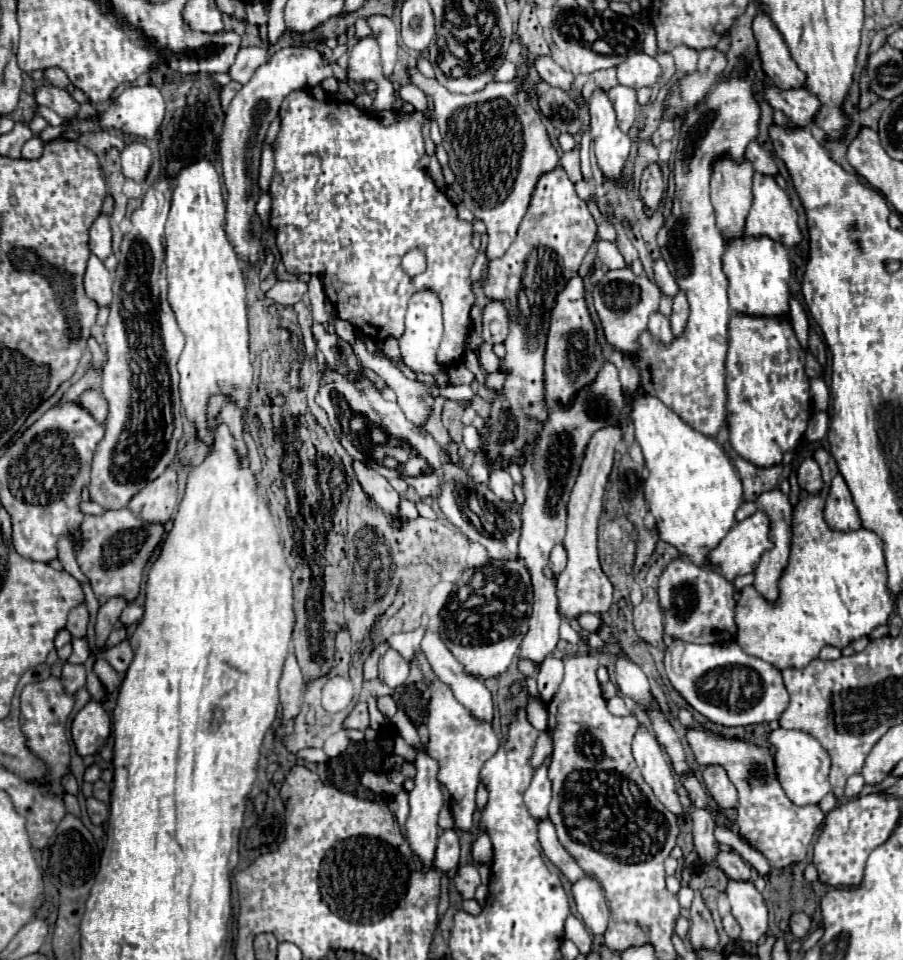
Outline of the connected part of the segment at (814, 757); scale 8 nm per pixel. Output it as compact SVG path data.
M778 728L770 734L770 740L776 746L774 760L776 760L778 780L782 782L782 788L786 790L788 798L796 806L818 804L830 792L830 782L828 782L830 756L828 756L828 752L814 738L810 738L808 734L802 734L798 730Z

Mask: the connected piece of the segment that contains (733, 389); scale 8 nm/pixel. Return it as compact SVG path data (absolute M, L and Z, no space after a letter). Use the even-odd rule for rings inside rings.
M734 314L730 320L730 346L726 358L726 420L730 428L730 444L736 454L758 468L770 468L782 462L786 452L796 452L804 440L808 420L812 416L810 406L810 380L804 374L804 350L796 340L788 318L758 318L746 314Z

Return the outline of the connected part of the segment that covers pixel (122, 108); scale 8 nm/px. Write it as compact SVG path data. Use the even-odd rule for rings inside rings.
M128 86L112 106L100 114L98 124L102 128L116 128L124 134L150 140L158 134L164 110L166 104L156 86Z

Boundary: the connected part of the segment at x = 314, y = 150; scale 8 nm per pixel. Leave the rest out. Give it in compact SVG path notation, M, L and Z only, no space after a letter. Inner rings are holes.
M294 90L290 92L280 108L280 118L282 118L282 128L278 132L276 138L276 168L274 168L274 178L270 184L270 194L272 194L272 226L276 228L276 246L282 254L282 262L286 264L286 270L290 274L320 274L324 276L324 292L328 296L328 300L334 304L338 318L354 324L354 328L366 332L364 328L372 330L376 334L370 334L376 340L384 340L384 338L400 338L404 332L404 314L406 314L406 302L410 298L410 294L414 294L414 290L418 288L434 288L440 292L442 298L442 306L444 306L444 338L438 350L438 364L442 368L446 366L454 366L462 362L464 356L464 346L466 346L466 338L470 332L470 308L474 306L474 294L470 288L470 268L476 260L476 248L472 246L472 224L466 220L458 218L458 210L456 206L446 198L446 194L442 194L434 180L430 178L430 174L424 168L418 168L420 158L426 154L424 144L422 144L422 124L426 122L424 112L414 110L412 114L404 114L398 122L384 126L380 124L378 118L374 118L372 114L358 110L352 102L344 102L344 100L336 100L336 104L332 100L314 100L312 94L308 90ZM412 248L420 248L424 250L426 258L428 258L428 270L420 276L408 276L402 266L400 260L402 256L412 250Z

